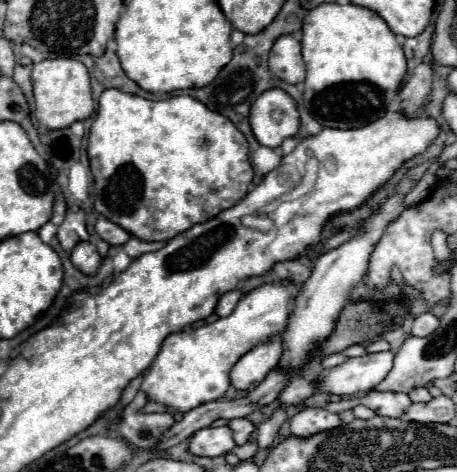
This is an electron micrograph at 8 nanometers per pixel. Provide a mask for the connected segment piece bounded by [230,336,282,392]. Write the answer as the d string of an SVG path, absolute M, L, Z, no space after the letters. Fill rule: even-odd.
M274 336L270 342L258 344L256 348L252 348L248 354L244 354L230 372L230 382L236 390L252 390L256 388L266 374L278 364L280 356L282 356L282 336Z

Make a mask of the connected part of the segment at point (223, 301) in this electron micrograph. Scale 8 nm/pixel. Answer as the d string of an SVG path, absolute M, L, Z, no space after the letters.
M232 290L232 292L226 292L220 300L218 300L218 304L216 304L216 314L220 316L220 318L224 318L224 316L228 316L234 308L236 308L236 304L238 304L238 300L242 298L242 292L240 290Z

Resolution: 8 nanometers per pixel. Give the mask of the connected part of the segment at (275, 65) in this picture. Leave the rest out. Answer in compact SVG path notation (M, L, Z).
M292 34L280 36L280 40L276 40L276 44L272 46L268 66L270 66L270 72L280 80L286 80L290 84L302 82L304 60L300 52L300 42Z

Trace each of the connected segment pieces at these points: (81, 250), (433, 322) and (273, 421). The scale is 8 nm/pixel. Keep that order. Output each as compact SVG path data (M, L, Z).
M80 242L76 244L76 248L72 250L72 256L70 256L72 264L82 272L82 274L88 274L88 276L94 276L100 268L100 262L102 262L102 256L98 254L96 246L90 244L90 242Z
M426 312L414 320L414 336L428 336L438 328L438 324L440 324L438 318L434 314Z
M278 406L272 412L272 416L264 424L258 426L258 430L256 430L256 442L258 442L258 446L260 448L272 446L274 440L276 440L276 436L278 436L278 430L280 430L280 426L284 422L286 422L286 410L284 410L284 406Z

